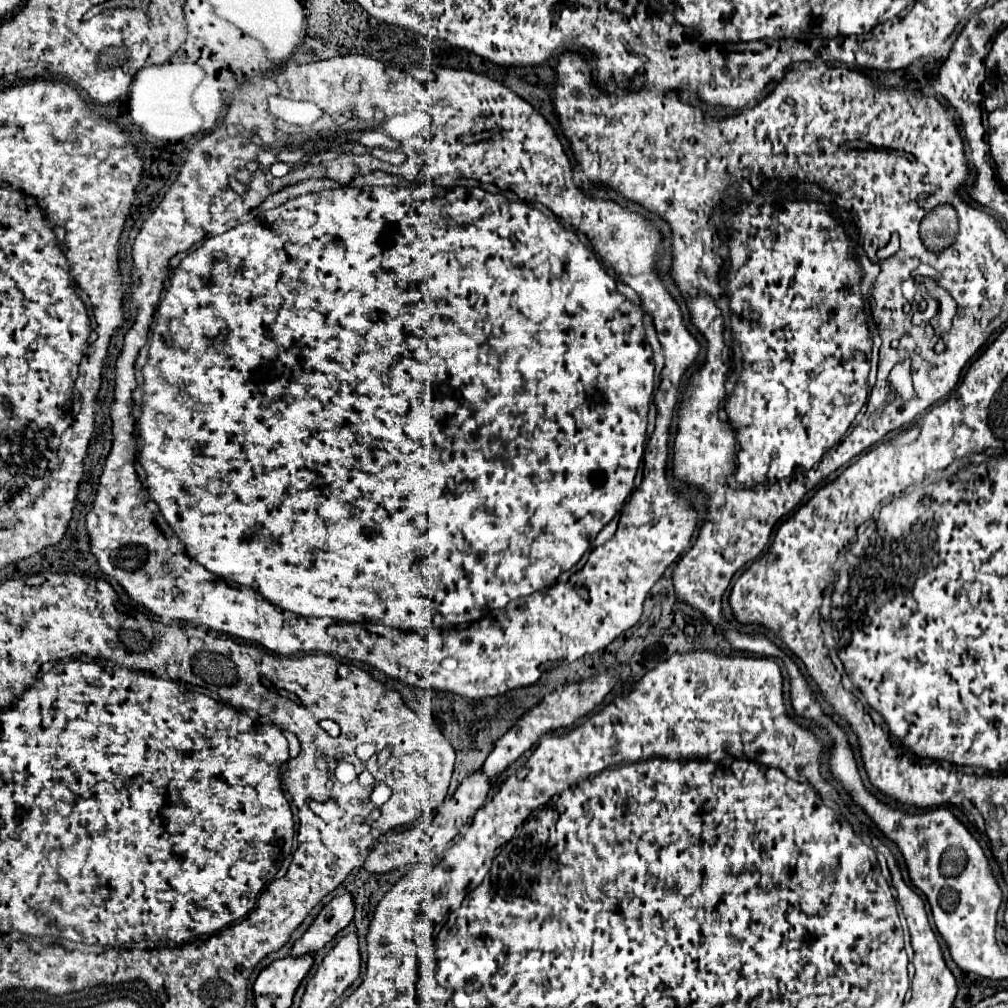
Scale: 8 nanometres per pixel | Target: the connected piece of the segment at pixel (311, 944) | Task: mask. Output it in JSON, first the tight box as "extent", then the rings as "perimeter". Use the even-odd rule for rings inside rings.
{"extent":[291,893,355,955],"perimeter":[[[345,893],[339,897],[333,897],[317,915],[317,919],[311,923],[311,927],[295,941],[291,955],[303,955],[313,953],[321,949],[325,943],[329,943],[343,927],[347,927],[353,919],[355,903],[353,895]]]}

